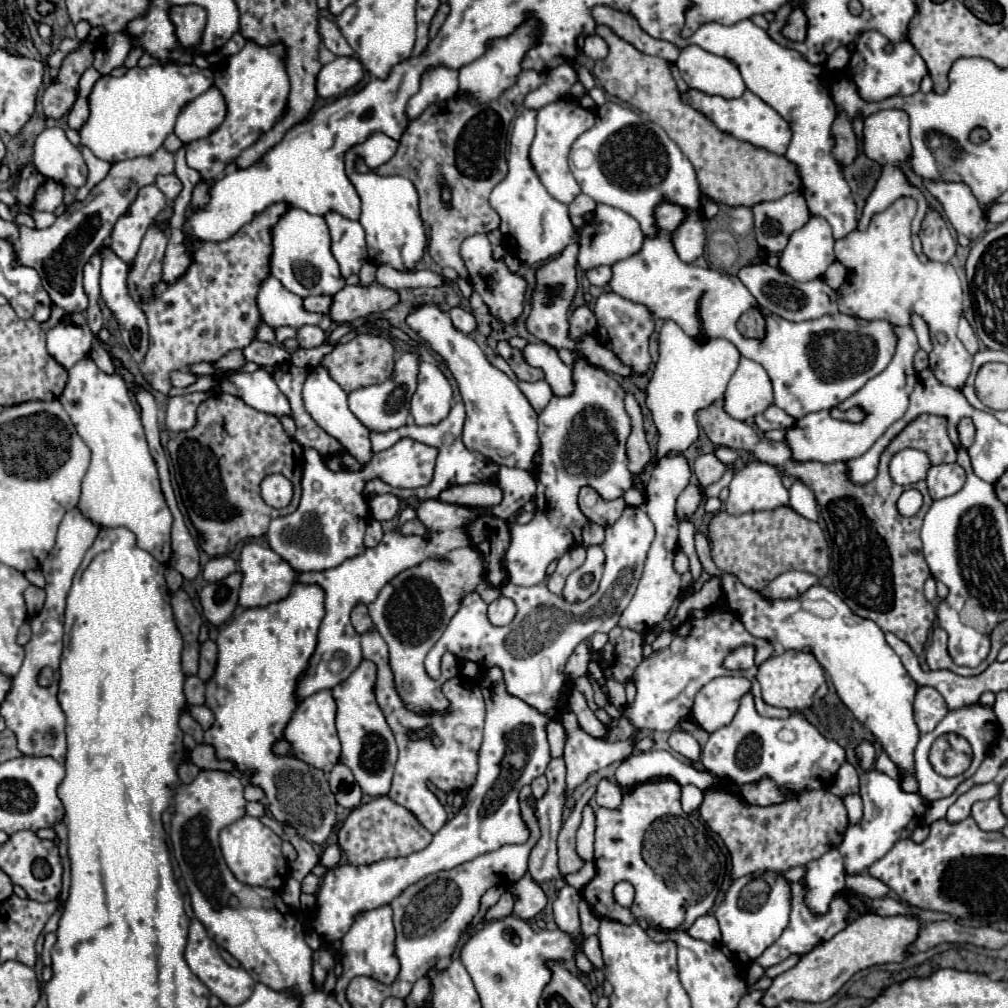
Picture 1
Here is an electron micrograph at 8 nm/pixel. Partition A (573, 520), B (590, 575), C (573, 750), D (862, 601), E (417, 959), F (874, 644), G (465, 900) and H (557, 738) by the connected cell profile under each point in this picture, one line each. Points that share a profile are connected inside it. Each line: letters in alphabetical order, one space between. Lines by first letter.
A
B
C
D
E G
F
H

